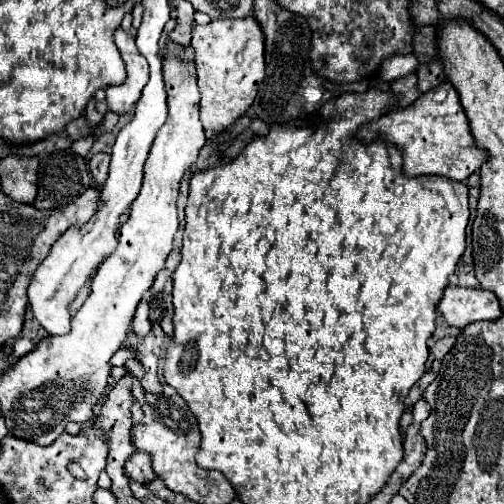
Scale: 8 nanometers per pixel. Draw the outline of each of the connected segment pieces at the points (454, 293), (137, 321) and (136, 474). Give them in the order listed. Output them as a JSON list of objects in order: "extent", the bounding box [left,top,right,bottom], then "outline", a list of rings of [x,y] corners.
[{"extent":[437,285,501,329],"outline":[[[453,285],[445,289],[443,299],[439,299],[437,303],[437,311],[449,325],[459,329],[473,321],[497,319],[501,315],[499,301],[491,291],[463,289]]]},{"extent":[133,299,151,337],"outline":[[[143,299],[137,307],[137,313],[135,313],[135,319],[133,319],[133,331],[137,337],[143,337],[151,331],[151,323],[149,323],[149,315],[147,315],[147,301]]]},{"extent":[125,451,155,483],"outline":[[[145,451],[133,453],[127,463],[125,463],[125,471],[139,483],[147,483],[151,479],[155,479],[153,475],[153,467],[149,463],[149,455],[145,455]]]}]

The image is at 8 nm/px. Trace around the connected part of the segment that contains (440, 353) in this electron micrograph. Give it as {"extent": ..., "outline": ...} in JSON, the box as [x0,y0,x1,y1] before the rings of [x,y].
{"extent":[431,337,455,359],"outline":[[[443,337],[443,339],[435,341],[435,345],[431,347],[431,355],[435,359],[443,359],[445,353],[449,353],[449,349],[453,347],[453,343],[455,343],[455,337]]]}

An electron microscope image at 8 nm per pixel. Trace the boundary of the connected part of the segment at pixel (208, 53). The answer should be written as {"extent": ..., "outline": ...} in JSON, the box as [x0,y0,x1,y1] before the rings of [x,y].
{"extent":[191,15,265,139],"outline":[[[253,15],[245,19],[215,19],[209,25],[193,29],[191,47],[195,49],[195,65],[201,89],[201,123],[207,139],[227,129],[239,119],[257,97],[259,83],[265,77],[265,35]]]}

